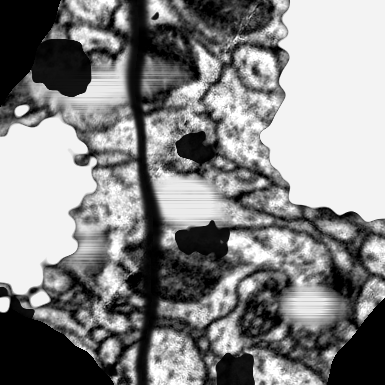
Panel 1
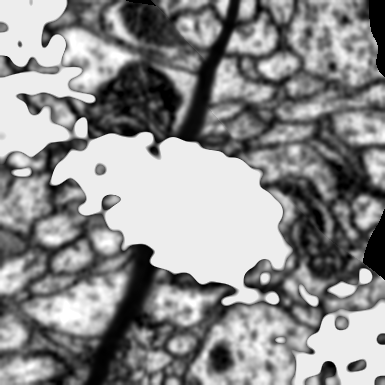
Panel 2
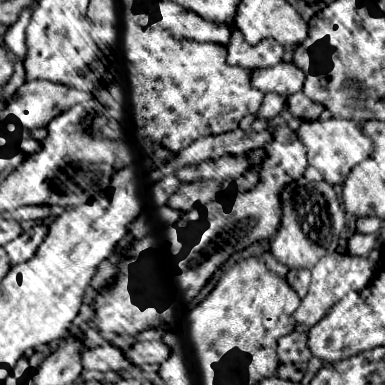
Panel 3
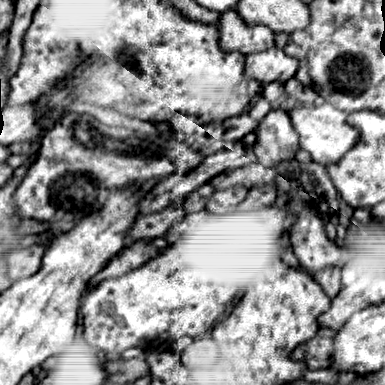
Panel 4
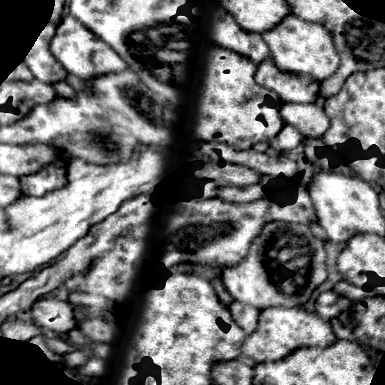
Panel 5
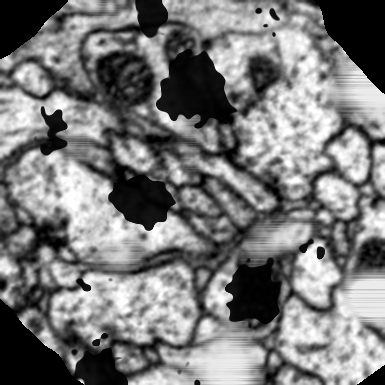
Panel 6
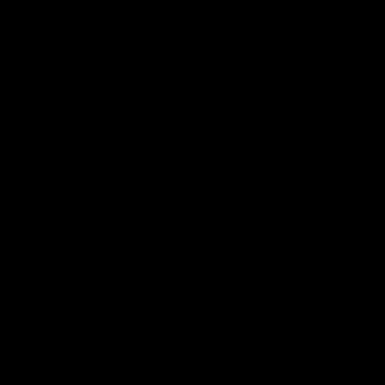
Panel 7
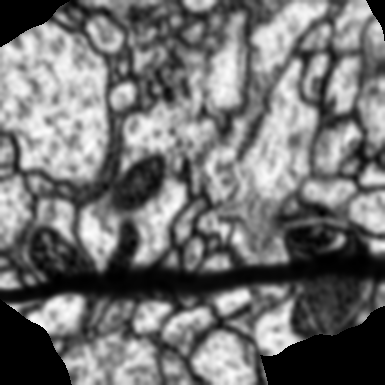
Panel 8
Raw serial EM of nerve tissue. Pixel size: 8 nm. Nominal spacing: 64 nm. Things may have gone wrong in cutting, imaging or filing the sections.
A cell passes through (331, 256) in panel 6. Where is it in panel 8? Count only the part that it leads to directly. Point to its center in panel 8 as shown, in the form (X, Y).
(65, 311)

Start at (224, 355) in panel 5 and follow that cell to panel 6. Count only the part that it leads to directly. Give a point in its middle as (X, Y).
(161, 303)

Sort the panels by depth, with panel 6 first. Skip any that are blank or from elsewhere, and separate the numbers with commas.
6, 4, 3, 5, 8, 2, 1

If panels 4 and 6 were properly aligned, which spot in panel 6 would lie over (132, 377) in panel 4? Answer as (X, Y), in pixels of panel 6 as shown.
(6, 233)

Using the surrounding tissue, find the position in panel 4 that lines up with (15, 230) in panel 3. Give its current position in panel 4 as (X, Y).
(18, 243)

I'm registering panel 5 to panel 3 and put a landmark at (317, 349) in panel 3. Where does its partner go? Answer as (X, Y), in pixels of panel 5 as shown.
(249, 383)

